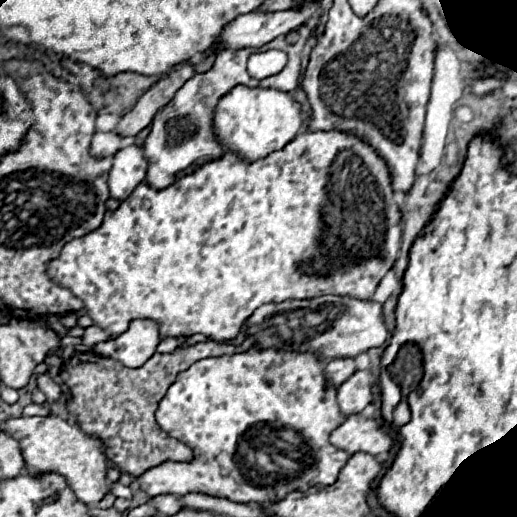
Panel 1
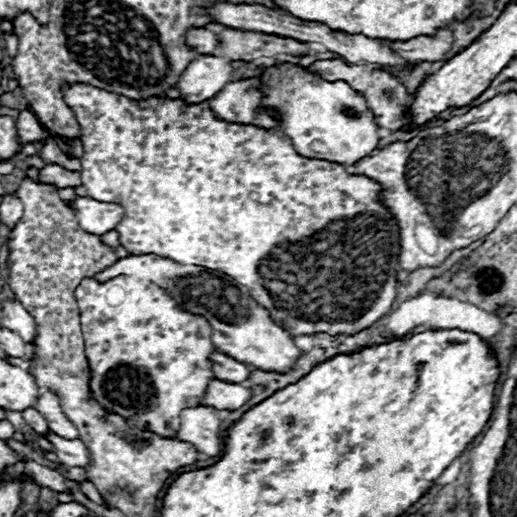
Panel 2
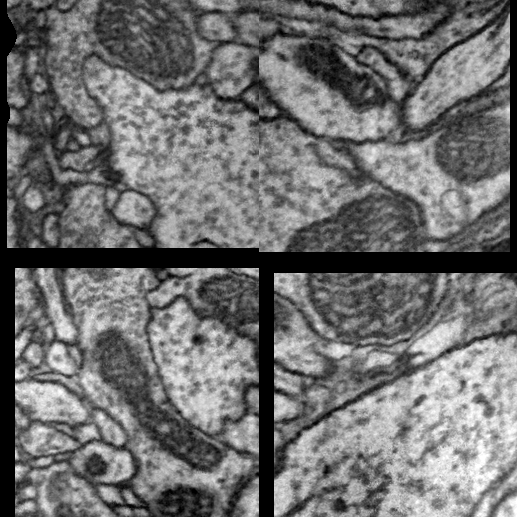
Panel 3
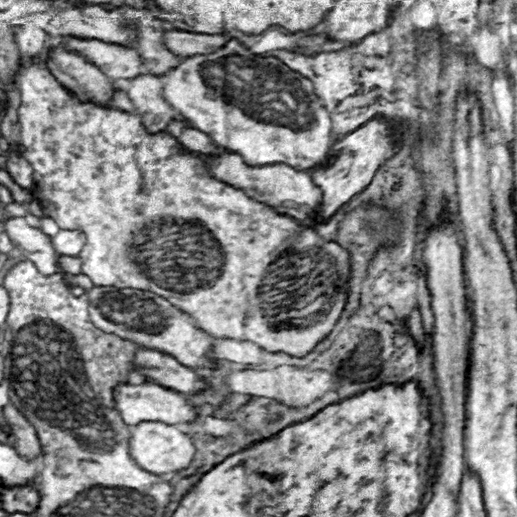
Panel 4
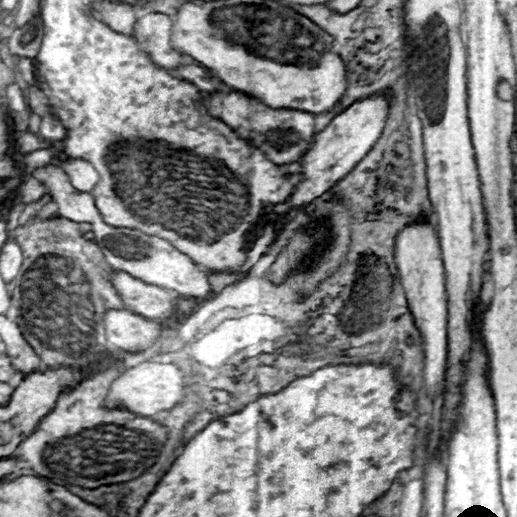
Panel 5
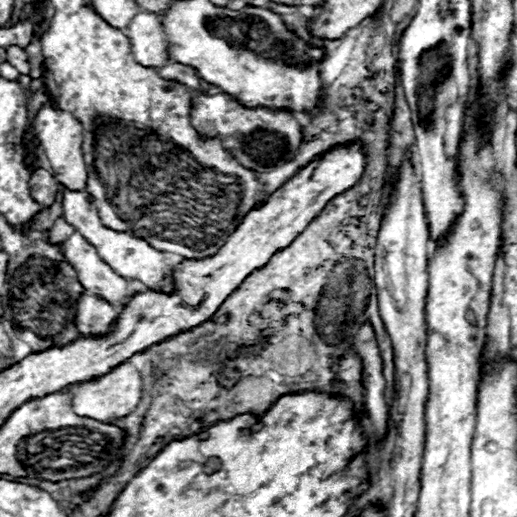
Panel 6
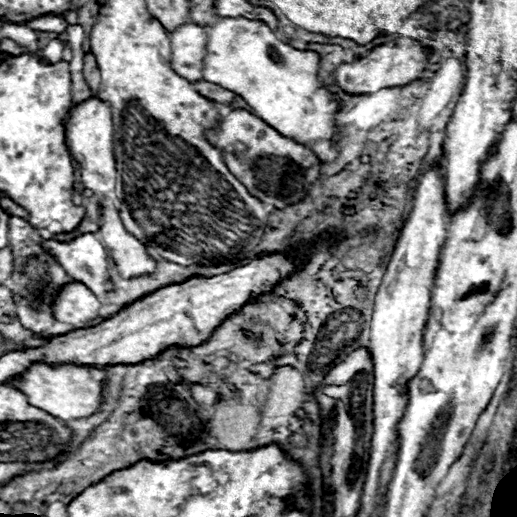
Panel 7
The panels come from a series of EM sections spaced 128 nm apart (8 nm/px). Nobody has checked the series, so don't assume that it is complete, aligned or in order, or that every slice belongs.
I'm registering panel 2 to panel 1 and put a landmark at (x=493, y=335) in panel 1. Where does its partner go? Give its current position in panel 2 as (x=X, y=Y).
(x=375, y=449)

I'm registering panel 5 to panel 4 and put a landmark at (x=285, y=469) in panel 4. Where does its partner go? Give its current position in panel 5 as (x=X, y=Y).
(x=291, y=418)

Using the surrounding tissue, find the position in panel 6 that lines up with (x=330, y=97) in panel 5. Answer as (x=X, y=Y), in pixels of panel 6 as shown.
(x=330, y=114)

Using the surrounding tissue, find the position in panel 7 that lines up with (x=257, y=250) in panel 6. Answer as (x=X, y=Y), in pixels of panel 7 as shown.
(x=263, y=287)

